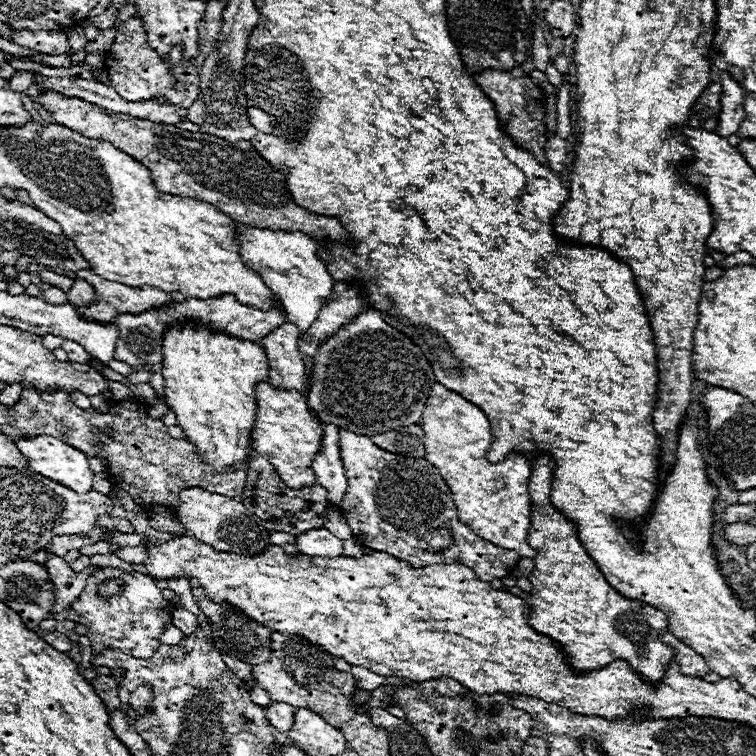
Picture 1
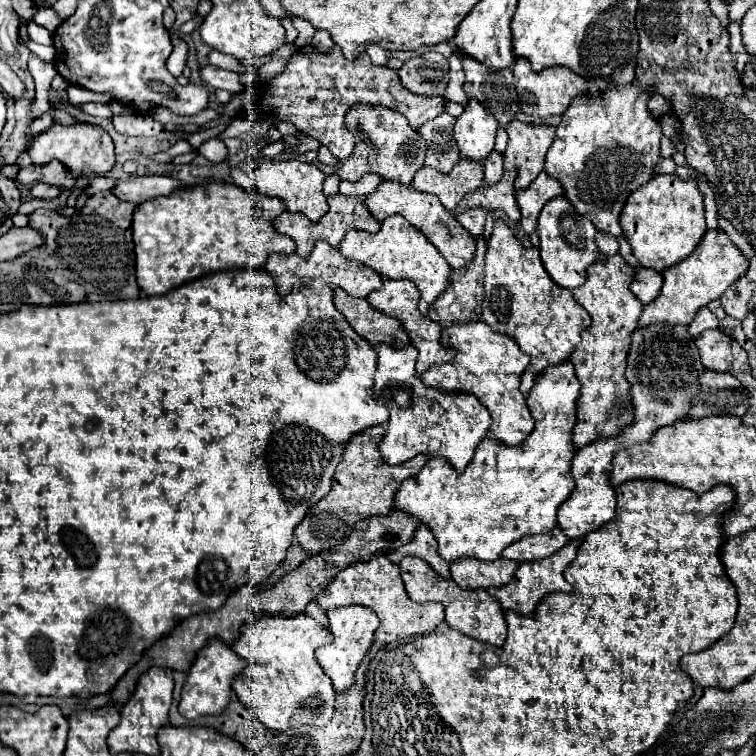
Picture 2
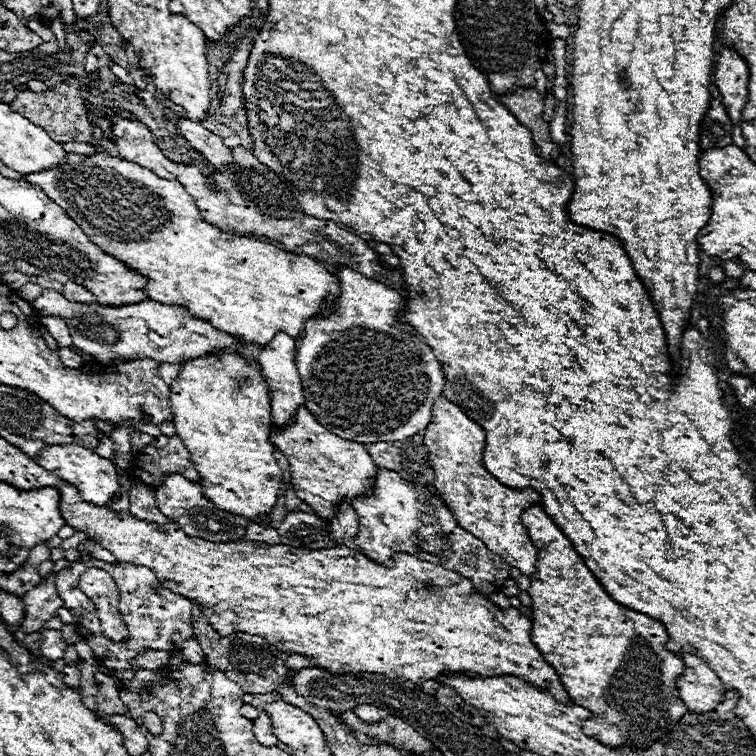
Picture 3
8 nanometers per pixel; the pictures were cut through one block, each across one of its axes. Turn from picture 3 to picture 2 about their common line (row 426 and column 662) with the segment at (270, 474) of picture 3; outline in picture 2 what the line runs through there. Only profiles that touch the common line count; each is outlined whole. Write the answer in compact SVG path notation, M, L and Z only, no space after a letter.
M676 174L650 178L644 186L634 190L620 214L622 234L632 246L632 254L644 268L662 272L672 264L688 258L706 234L704 198L694 180L684 182Z

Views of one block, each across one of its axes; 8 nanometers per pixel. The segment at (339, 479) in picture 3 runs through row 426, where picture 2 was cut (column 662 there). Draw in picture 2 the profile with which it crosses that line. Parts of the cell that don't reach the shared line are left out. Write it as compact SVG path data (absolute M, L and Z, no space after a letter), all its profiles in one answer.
M708 230L700 242L700 246L682 262L676 266L670 266L668 270L662 272L664 284L660 290L660 296L644 306L644 312L640 316L638 326L652 326L652 324L682 324L688 326L696 312L706 306L708 302L720 298L724 290L736 282L744 272L748 270L748 260L744 254L730 242L726 232L718 230Z

